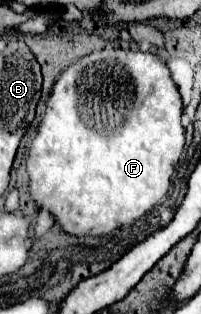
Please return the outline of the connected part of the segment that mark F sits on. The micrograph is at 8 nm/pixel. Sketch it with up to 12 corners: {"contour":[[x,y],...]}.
{"contour":[[108,46],[60,74],[30,198],[106,236],[168,194],[180,92]]}

